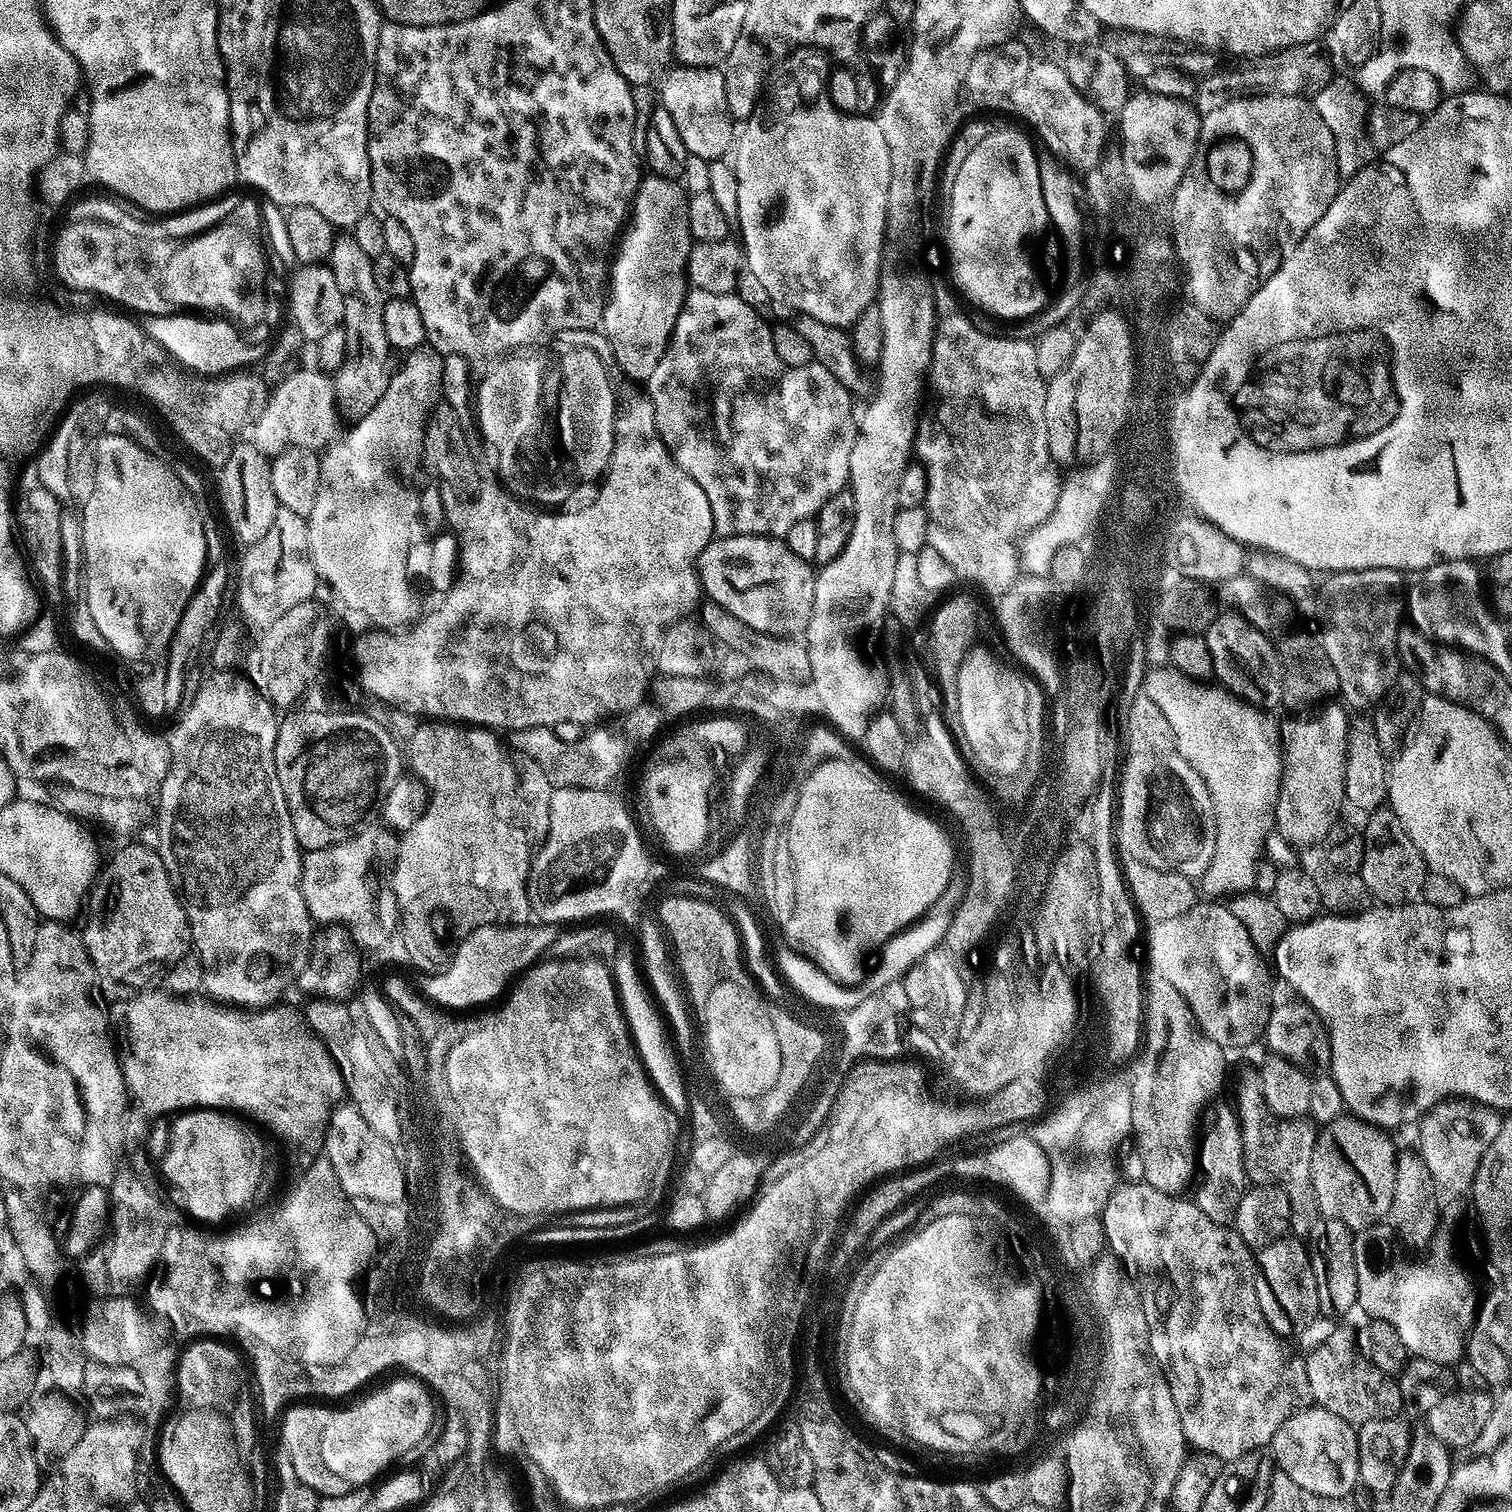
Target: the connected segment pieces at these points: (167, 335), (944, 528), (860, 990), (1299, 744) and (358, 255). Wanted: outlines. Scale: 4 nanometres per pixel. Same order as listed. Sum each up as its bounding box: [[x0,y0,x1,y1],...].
[[142,312,267,375],[914,314,1062,593],[781,895,954,1007],[1274,703,1350,850],[330,235,392,422]]

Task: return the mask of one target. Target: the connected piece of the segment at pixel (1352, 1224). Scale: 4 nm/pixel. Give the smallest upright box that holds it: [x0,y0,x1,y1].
[1310,1114,1398,1230]

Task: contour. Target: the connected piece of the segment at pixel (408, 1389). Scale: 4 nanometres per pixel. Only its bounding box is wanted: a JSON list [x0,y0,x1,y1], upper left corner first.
[322,1379,433,1486]

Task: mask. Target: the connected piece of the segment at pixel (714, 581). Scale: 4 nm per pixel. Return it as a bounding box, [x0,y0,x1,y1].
[696,536,816,637]

